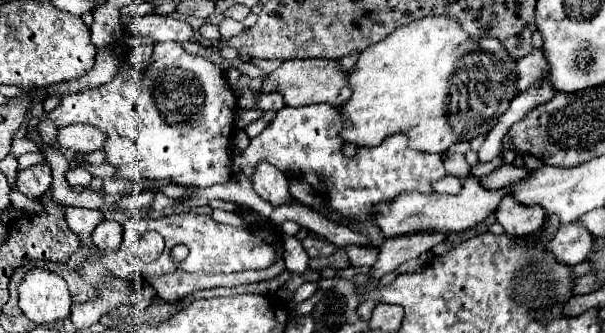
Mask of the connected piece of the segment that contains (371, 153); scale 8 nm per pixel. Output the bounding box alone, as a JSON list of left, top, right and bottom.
[241,104,445,224]

